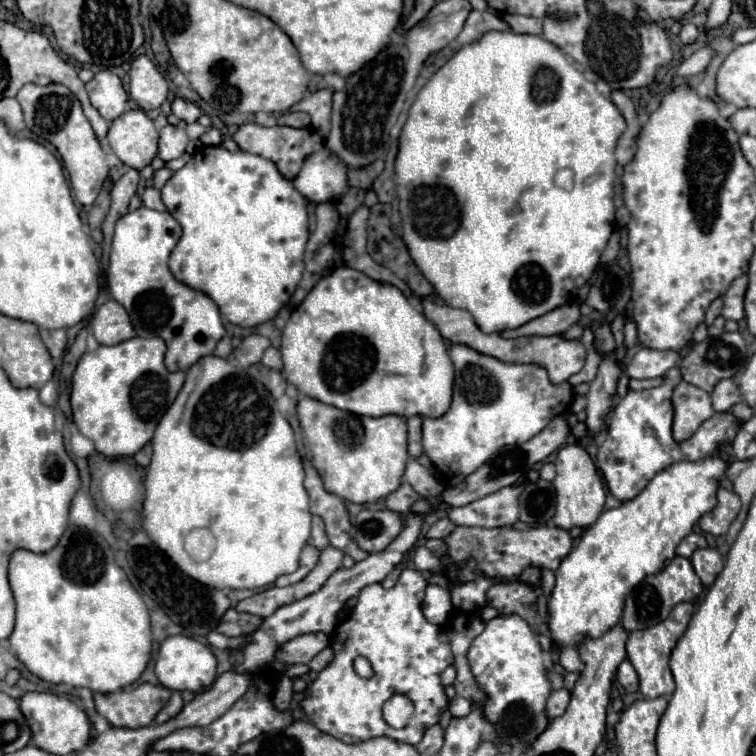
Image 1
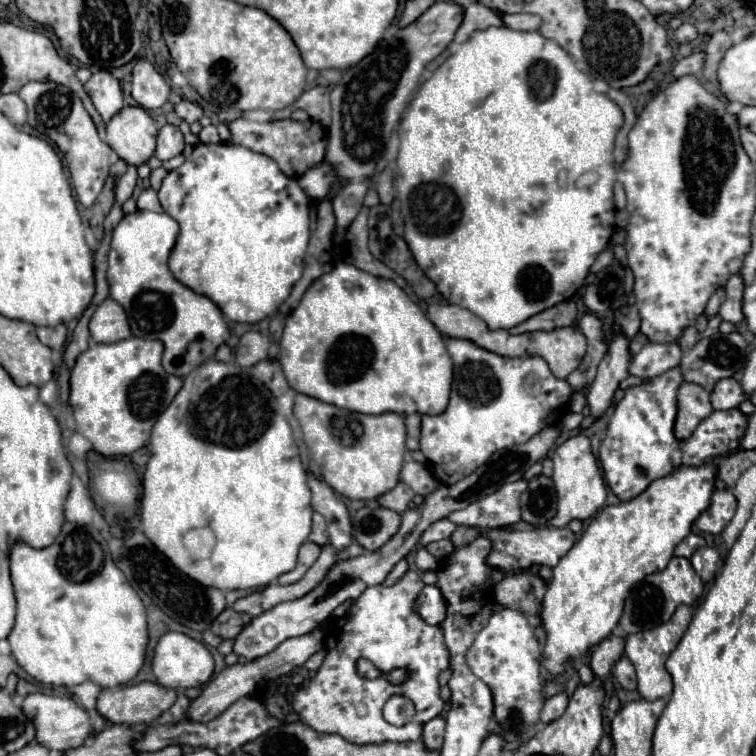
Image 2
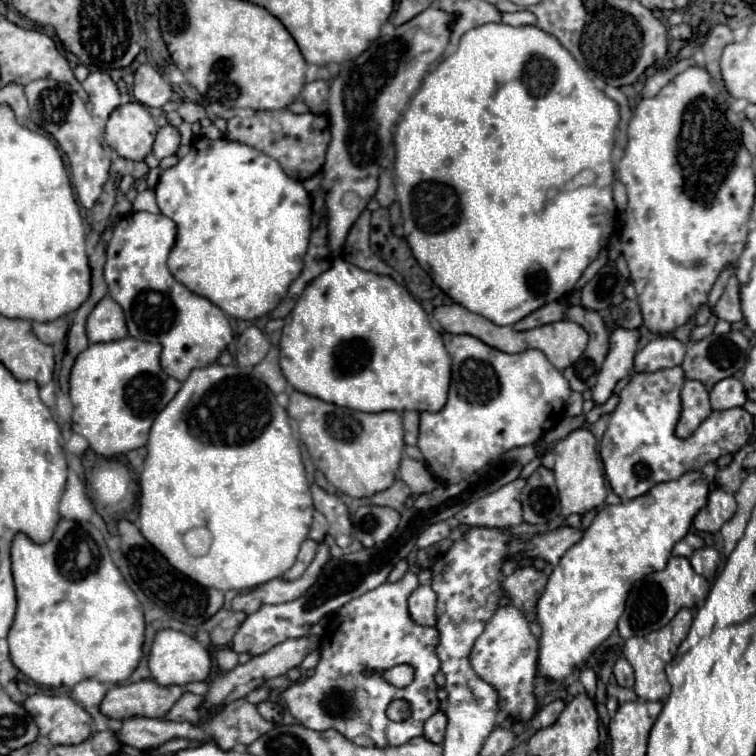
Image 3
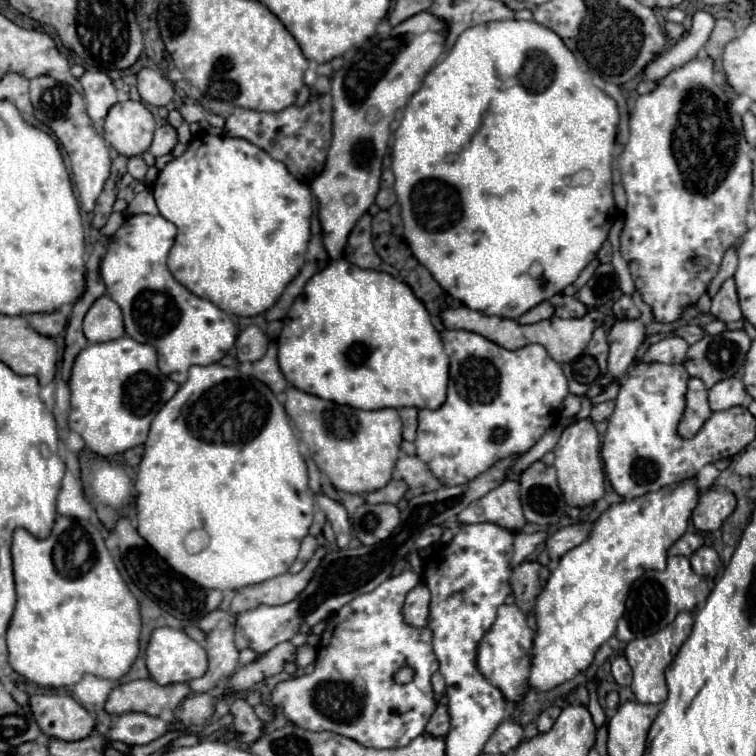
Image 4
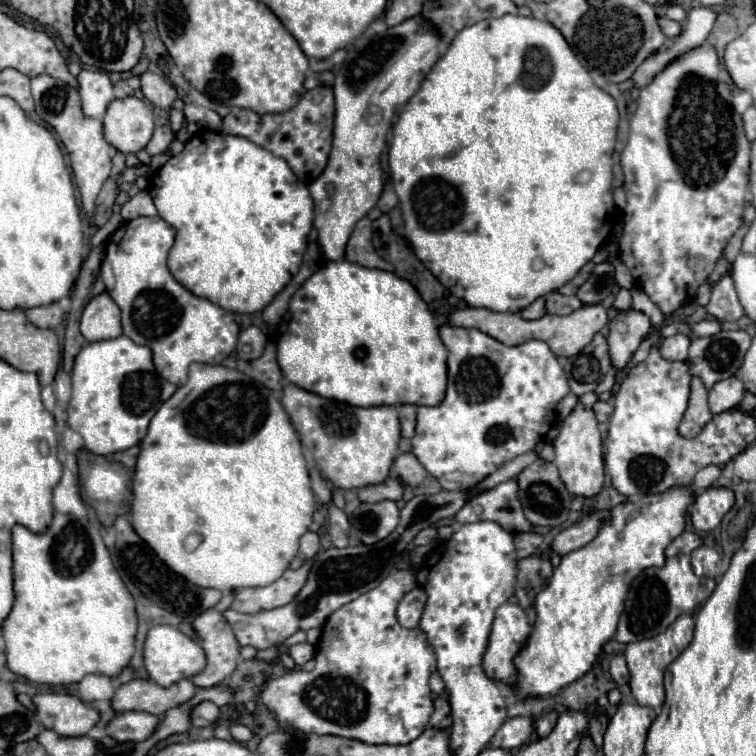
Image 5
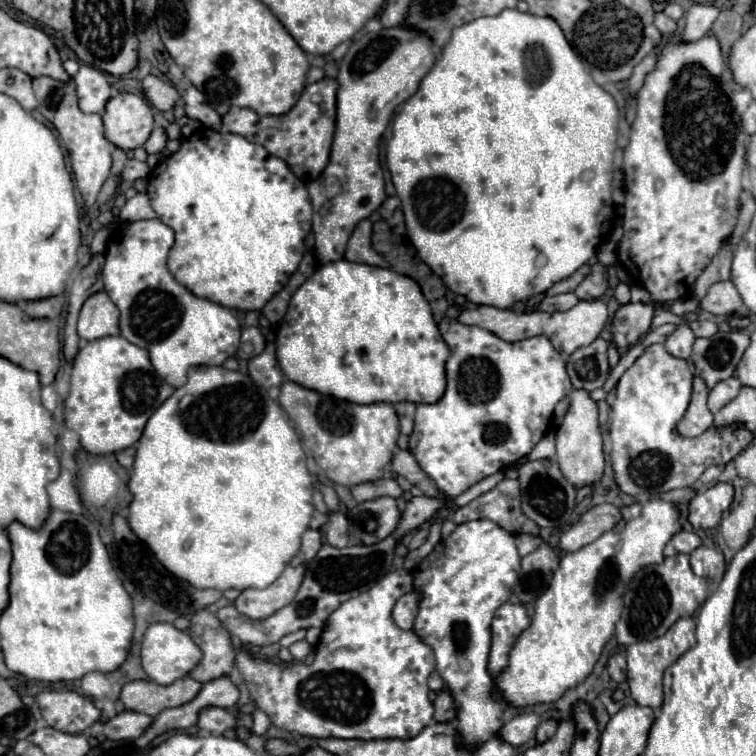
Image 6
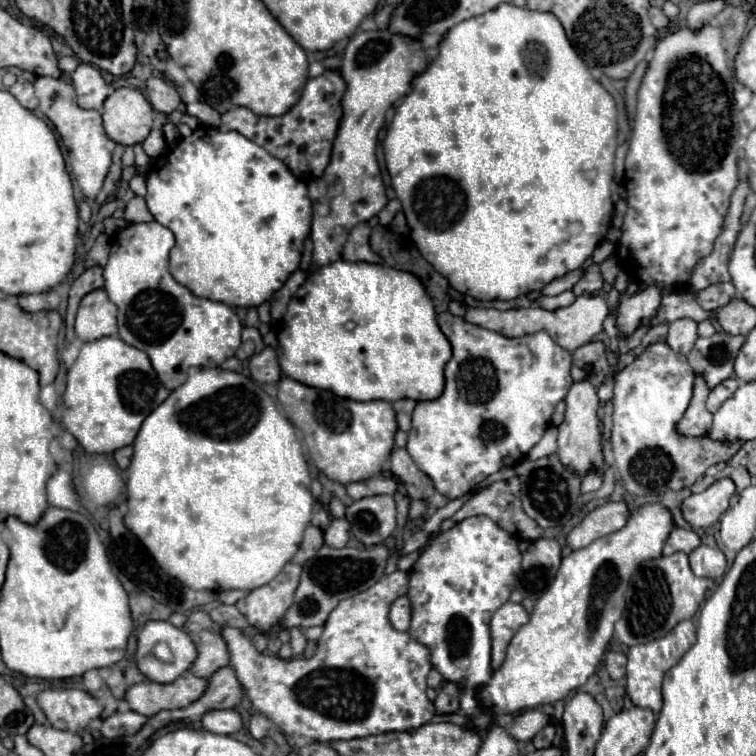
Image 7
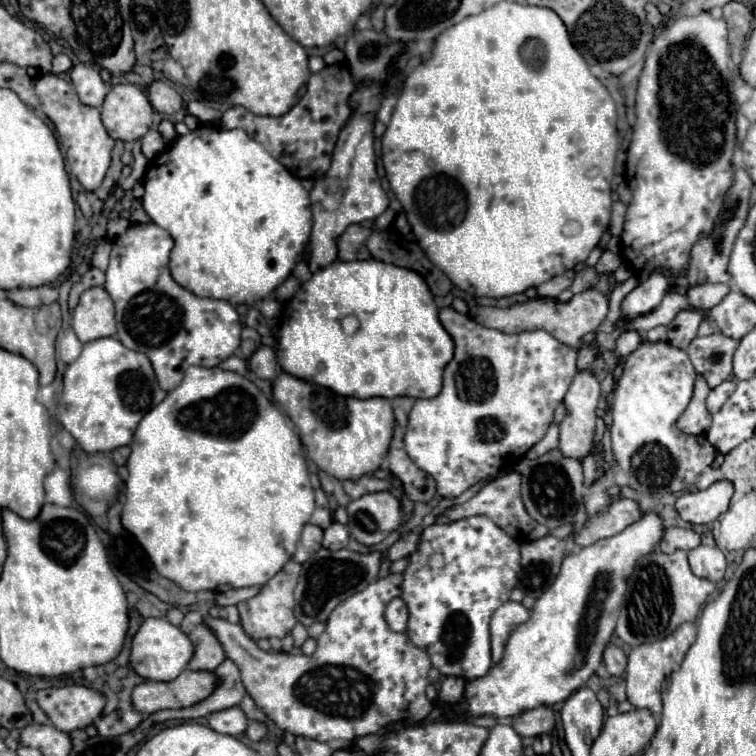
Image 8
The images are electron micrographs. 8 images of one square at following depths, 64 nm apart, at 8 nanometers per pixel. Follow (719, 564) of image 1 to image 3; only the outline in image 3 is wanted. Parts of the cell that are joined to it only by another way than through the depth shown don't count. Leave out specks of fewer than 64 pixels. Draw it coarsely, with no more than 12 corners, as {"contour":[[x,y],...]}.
{"contour":[[698,548],[690,556],[692,568],[714,580],[720,554],[714,548]]}

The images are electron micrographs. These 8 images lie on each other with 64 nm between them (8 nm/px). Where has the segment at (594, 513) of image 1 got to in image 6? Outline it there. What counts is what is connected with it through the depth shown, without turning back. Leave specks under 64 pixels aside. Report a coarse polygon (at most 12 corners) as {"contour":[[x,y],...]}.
{"contour":[[574,390],[556,462],[574,488],[604,472],[598,406]]}

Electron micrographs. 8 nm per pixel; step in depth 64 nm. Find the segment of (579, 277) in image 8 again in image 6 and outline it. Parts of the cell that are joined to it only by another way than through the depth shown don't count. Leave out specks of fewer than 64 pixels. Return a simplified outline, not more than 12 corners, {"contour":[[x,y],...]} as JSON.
{"contour":[[604,264],[592,272],[576,288],[580,300],[598,300],[608,290]]}

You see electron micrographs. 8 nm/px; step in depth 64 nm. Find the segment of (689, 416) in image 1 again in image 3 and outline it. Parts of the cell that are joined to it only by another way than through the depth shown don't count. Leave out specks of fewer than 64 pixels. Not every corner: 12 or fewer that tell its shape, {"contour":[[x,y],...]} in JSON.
{"contour":[[684,382],[676,436],[688,438],[710,416],[708,390]]}

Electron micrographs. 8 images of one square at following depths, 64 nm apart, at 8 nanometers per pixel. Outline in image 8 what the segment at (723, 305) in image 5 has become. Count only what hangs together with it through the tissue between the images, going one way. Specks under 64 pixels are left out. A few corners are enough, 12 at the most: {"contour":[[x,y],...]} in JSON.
{"contour":[[700,284],[688,288],[696,308],[710,310],[720,304],[728,284]]}

